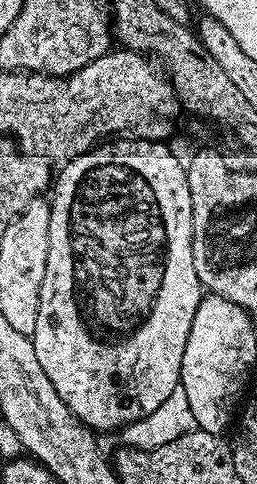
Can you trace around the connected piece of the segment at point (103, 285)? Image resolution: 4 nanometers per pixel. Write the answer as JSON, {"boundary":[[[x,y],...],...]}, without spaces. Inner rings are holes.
{"boundary":[[[109,140],[104,144],[98,145],[96,148],[88,150],[86,154],[80,154],[78,158],[68,159],[64,163],[65,166],[61,170],[61,175],[56,175],[55,181],[51,186],[51,224],[49,225],[49,243],[47,244],[47,272],[43,276],[43,284],[41,285],[41,303],[39,304],[39,317],[35,319],[35,332],[32,334],[33,347],[35,348],[35,356],[39,356],[39,365],[42,366],[43,372],[47,372],[47,380],[51,380],[51,384],[55,384],[55,392],[59,392],[59,400],[63,400],[63,404],[67,404],[67,408],[72,414],[80,418],[90,430],[94,432],[102,432],[101,430],[120,431],[121,427],[126,426],[129,422],[139,420],[143,416],[151,416],[151,412],[155,412],[155,408],[159,408],[159,404],[163,404],[163,400],[167,400],[167,396],[171,396],[171,392],[175,392],[175,388],[181,385],[181,365],[183,364],[183,348],[187,344],[187,336],[191,332],[191,320],[195,320],[195,312],[199,308],[203,297],[203,287],[199,276],[195,272],[195,260],[193,259],[193,213],[191,212],[191,188],[187,184],[187,176],[185,175],[186,163],[181,162],[175,155],[169,154],[169,150],[165,147],[166,143],[161,140]]]}

